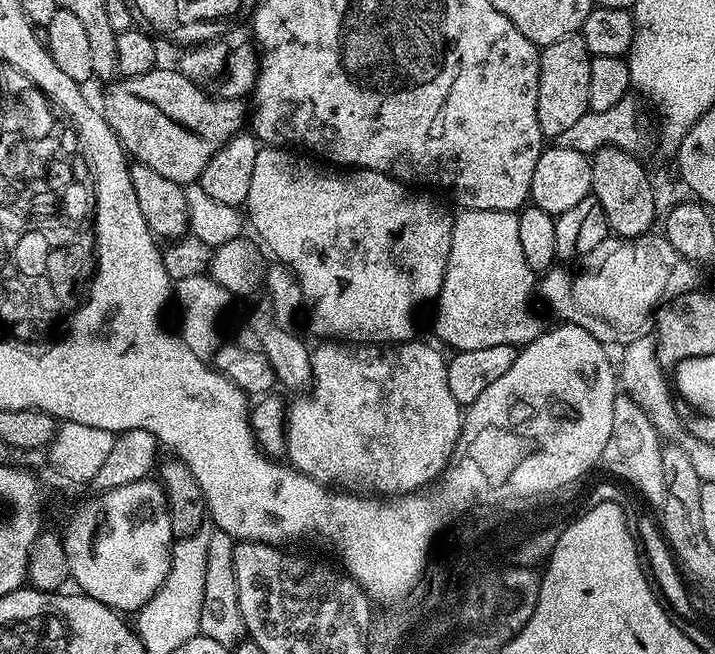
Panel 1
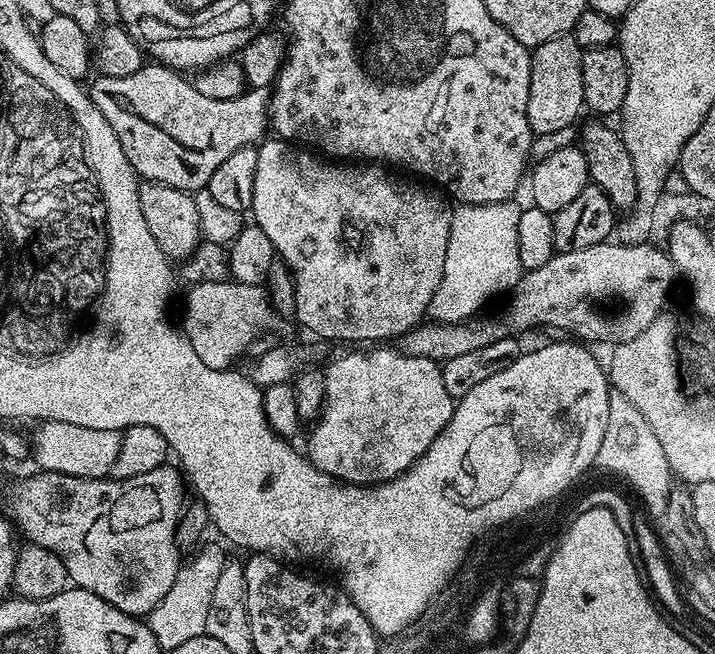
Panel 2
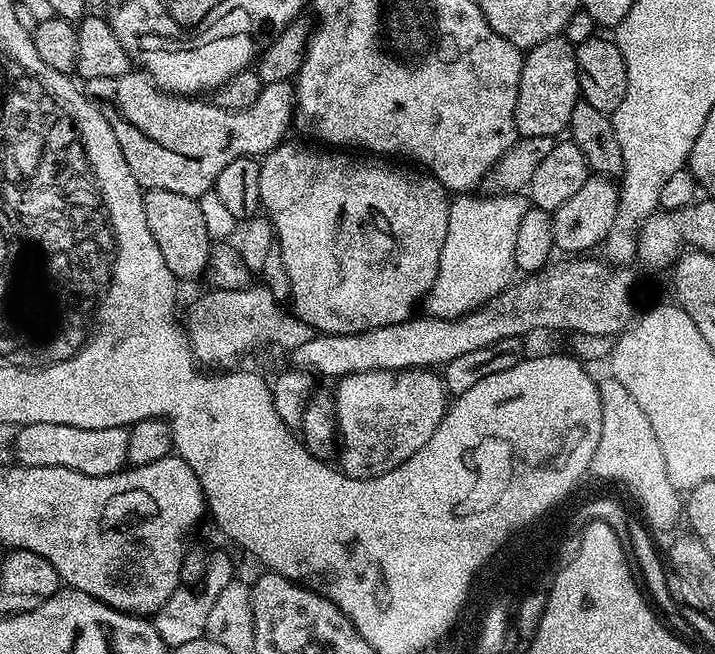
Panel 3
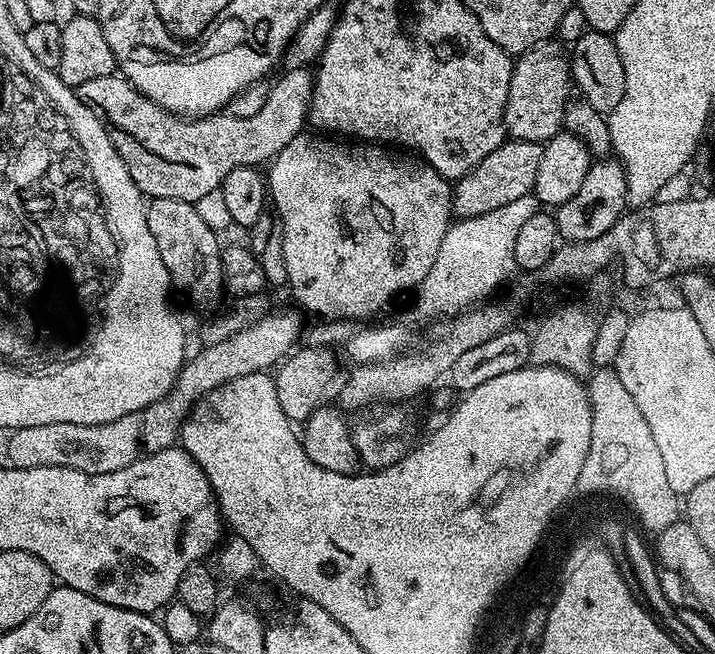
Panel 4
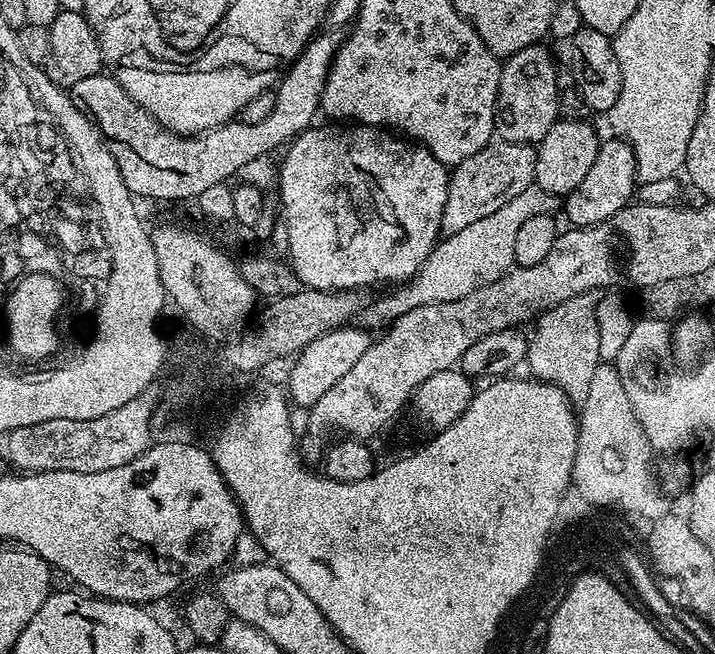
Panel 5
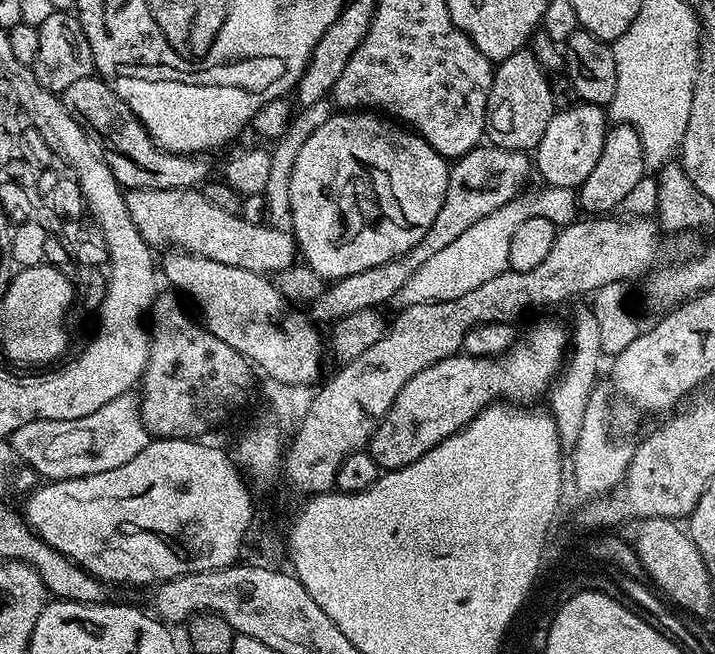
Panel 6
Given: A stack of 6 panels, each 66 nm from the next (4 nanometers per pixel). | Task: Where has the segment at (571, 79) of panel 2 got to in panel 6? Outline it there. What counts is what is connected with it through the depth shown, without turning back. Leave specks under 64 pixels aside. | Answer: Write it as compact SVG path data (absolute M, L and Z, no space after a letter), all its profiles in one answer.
M527 47L518 49L514 54L510 54L510 58L495 65L486 118L486 136L495 147L528 152L535 150L538 142L542 142L542 134L546 134L546 126L550 126L550 118L558 111L558 103L556 104L555 98L552 97L552 88L548 83L549 77L538 66L534 54Z

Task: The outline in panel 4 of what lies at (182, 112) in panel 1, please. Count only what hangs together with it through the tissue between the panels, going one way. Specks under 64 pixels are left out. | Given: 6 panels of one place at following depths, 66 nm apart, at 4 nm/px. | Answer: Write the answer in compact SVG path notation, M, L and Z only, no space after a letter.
M311 67L290 68L277 80L271 81L270 98L266 98L262 110L250 118L238 118L227 114L213 114L189 118L178 116L174 112L167 112L150 98L146 98L125 76L113 74L106 78L90 78L90 82L82 82L76 93L86 103L92 105L100 113L108 126L108 133L118 150L122 154L122 162L126 162L126 170L130 170L130 178L144 192L148 198L178 198L182 202L195 204L198 198L210 194L210 190L220 188L227 175L238 167L256 168L260 164L267 165L276 159L278 153L295 136L305 131L304 123L310 120L312 107L312 81L314 72Z

